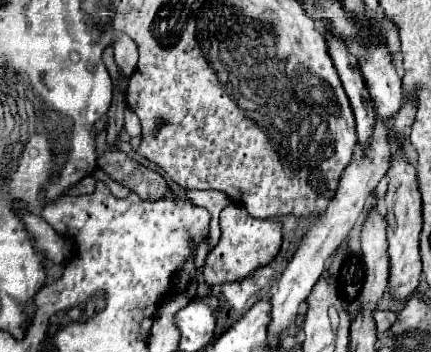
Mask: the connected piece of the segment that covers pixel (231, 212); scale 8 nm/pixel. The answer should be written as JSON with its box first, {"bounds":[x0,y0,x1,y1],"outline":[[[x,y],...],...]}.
{"bounds":[204,203,282,287],"outline":[[[231,203],[220,213],[220,241],[208,253],[204,263],[204,281],[214,287],[222,283],[232,283],[248,277],[254,269],[268,265],[280,251],[282,245],[282,223],[271,219],[255,219],[240,205]]]}

